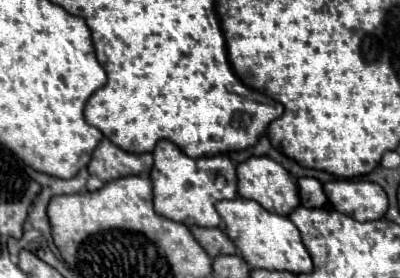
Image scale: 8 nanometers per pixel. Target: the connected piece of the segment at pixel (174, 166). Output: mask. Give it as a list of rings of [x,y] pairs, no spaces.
[[[160,140],[152,156],[154,156],[154,166],[150,170],[150,180],[152,180],[152,190],[154,190],[154,210],[160,216],[170,218],[174,222],[186,216],[184,224],[188,226],[204,226],[204,228],[218,226],[220,216],[214,204],[218,200],[232,200],[238,196],[236,170],[230,158],[226,154],[190,158],[168,140]]]

